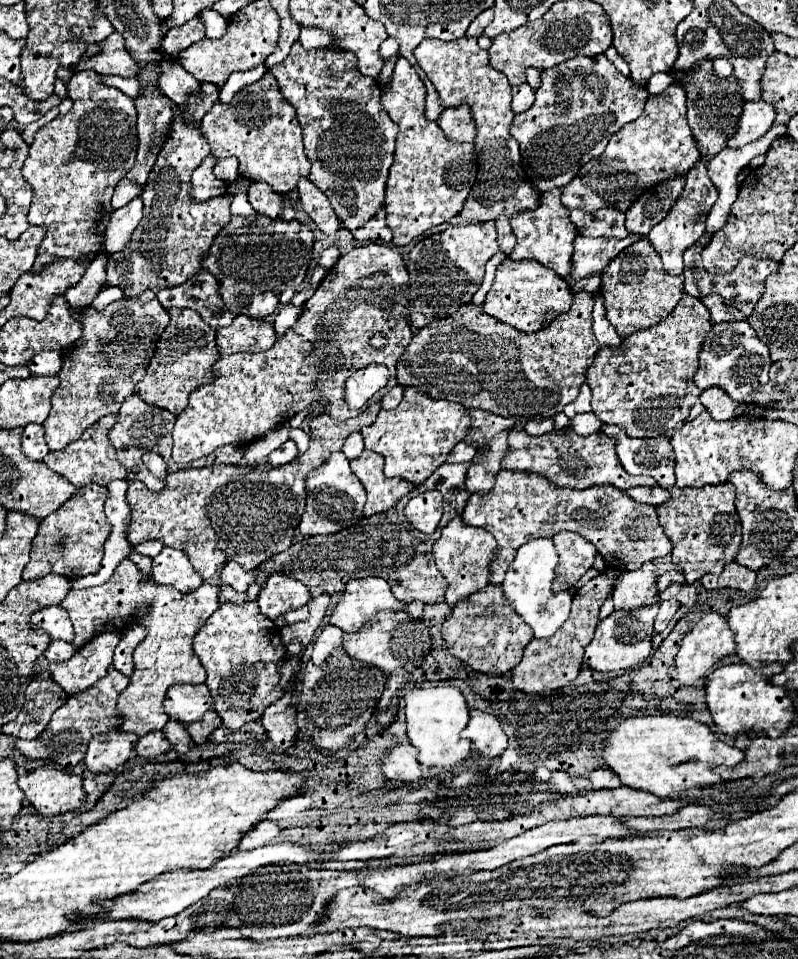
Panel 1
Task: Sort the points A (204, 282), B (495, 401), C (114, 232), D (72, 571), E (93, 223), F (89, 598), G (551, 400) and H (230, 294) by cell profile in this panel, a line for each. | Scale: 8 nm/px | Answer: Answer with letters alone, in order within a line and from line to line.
A
B G
C
D
E
F
H

